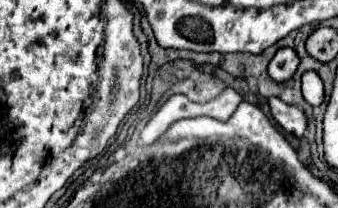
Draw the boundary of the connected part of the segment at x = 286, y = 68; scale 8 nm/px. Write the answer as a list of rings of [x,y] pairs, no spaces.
[[[280,48],[268,66],[268,74],[276,82],[286,82],[298,68],[298,54],[292,48]]]

